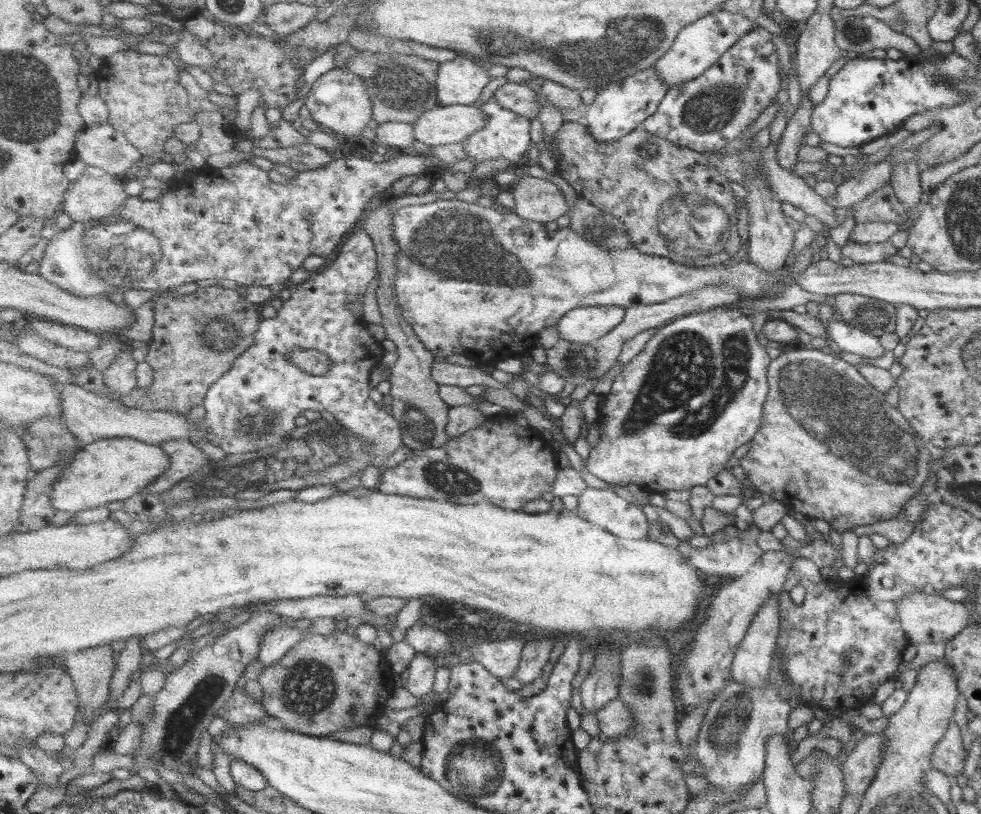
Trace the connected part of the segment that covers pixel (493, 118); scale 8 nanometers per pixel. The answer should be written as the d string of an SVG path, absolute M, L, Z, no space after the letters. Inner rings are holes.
M494 96L486 103L478 105L478 107L484 109L485 113L489 114L489 126L485 126L485 130L481 130L476 135L469 136L467 140L464 140L466 150L468 150L467 159L473 160L475 164L479 164L483 160L497 160L497 158L503 156L503 158L513 162L513 166L515 166L529 150L529 144L531 144L531 122L519 114L505 110Z

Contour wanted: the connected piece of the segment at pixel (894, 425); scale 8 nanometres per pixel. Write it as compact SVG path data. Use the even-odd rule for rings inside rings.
M811 347L781 351L775 359L771 359L766 368L766 383L768 391L762 404L762 420L757 427L757 432L749 441L747 454L739 459L739 467L749 479L756 491L768 495L771 500L779 502L786 508L794 509L808 519L821 519L830 528L841 534L845 530L852 530L856 526L874 524L874 522L885 521L895 516L895 512L911 499L911 494L920 491L921 486L928 477L930 456L923 448L923 441L915 435L905 417L891 407L886 401L882 392L875 390L855 366L849 364L834 353L824 354L821 350Z

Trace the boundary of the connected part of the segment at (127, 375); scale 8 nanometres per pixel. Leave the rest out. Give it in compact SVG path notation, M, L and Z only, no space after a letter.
M124 350L104 374L106 385L113 393L127 394L138 387L136 375L137 362L131 356L131 351Z

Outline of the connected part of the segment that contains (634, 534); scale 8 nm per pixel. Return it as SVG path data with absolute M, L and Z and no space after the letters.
M586 488L578 496L579 517L601 526L617 537L643 540L649 534L649 521L641 506L627 502L614 490Z

